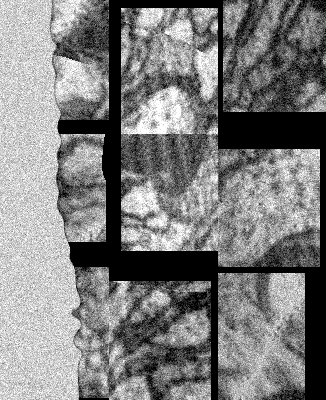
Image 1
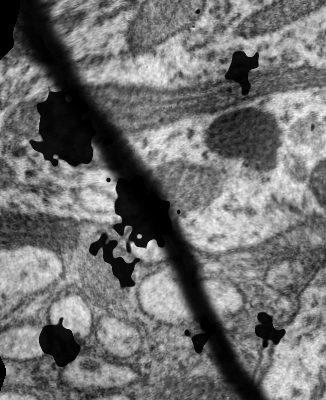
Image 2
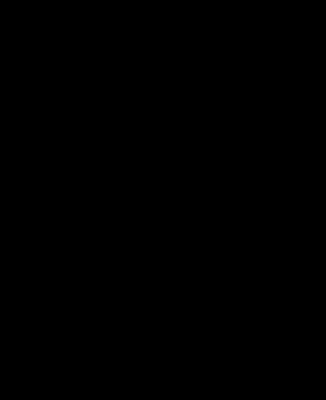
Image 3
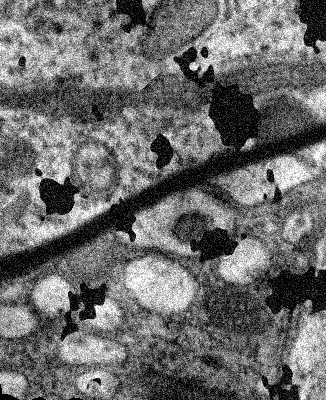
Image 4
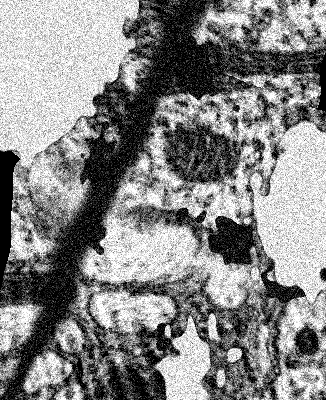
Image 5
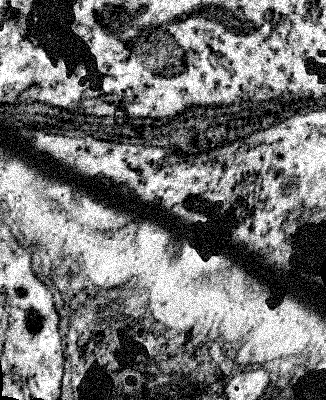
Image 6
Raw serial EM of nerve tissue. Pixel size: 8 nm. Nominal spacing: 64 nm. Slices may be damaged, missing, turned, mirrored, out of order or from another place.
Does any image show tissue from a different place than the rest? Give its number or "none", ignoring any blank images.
1

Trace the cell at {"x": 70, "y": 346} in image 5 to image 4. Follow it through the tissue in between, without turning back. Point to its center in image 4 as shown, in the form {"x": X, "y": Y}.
{"x": 104, "y": 314}

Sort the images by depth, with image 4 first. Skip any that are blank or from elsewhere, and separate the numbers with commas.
4, 2, 6, 5

